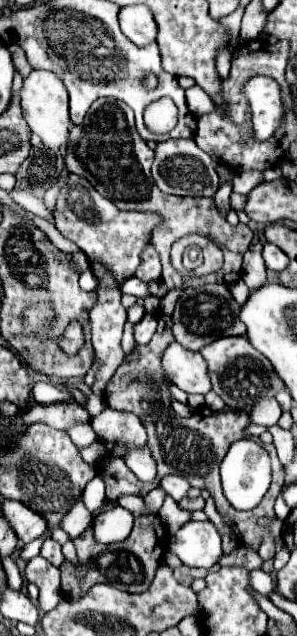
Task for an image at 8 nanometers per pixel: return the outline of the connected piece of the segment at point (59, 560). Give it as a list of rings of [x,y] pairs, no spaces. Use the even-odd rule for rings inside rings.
[[[45,540],[45,544],[43,544],[43,548],[41,548],[41,556],[43,558],[49,558],[51,560],[51,564],[55,564],[55,566],[61,566],[63,564],[63,552],[61,552],[61,544],[59,542],[55,542],[55,540]]]

